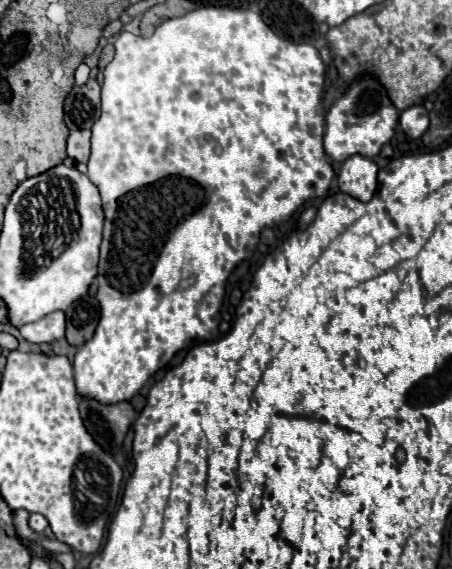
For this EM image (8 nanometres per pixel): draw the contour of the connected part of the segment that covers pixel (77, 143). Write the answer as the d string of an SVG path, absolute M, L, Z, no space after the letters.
M88 129L72 131L68 137L68 157L86 163L88 155L90 155L90 131Z

